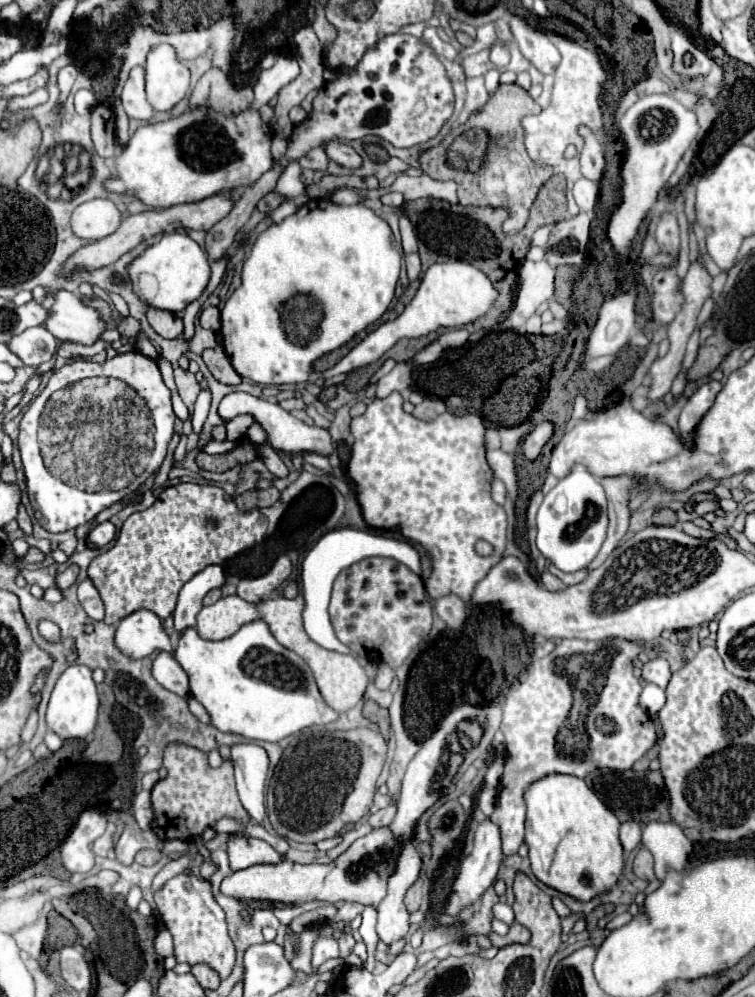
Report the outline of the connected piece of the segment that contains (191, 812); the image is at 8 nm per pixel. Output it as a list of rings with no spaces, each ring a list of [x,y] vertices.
[[[170,743],[164,751],[164,767],[168,769],[168,777],[158,781],[152,789],[152,805],[154,813],[166,815],[166,823],[156,821],[156,831],[164,835],[168,827],[168,839],[194,839],[198,837],[206,827],[210,827],[214,821],[222,817],[234,817],[238,821],[248,821],[248,813],[244,811],[234,783],[234,771],[232,763],[224,761],[222,767],[212,769],[208,765],[208,755],[194,747],[184,747],[180,743]]]

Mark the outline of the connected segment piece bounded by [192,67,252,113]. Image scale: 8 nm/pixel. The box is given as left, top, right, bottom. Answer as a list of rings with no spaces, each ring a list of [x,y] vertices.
[[[210,69],[198,81],[192,91],[192,105],[210,105],[216,111],[224,113],[240,113],[250,107],[252,97],[242,97],[232,83],[228,83],[226,73],[220,69]]]

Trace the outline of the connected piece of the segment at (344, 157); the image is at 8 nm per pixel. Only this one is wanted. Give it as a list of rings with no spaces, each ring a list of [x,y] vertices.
[[[340,141],[326,143],[324,151],[326,151],[326,155],[328,155],[330,159],[334,159],[334,161],[336,161],[338,165],[342,165],[342,167],[356,169],[356,167],[362,165],[360,155],[358,155],[350,145],[346,145],[346,143],[340,143]]]

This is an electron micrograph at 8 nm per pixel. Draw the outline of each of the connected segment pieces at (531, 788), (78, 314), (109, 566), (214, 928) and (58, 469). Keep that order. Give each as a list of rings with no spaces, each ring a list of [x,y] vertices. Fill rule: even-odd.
[[[552,773],[528,785],[526,793],[526,835],[528,859],[538,881],[572,895],[578,901],[608,891],[624,869],[624,849],[620,847],[620,821],[604,807],[584,779]]]
[[[34,287],[32,289],[32,295],[34,295],[34,301],[36,303],[42,303],[48,295],[52,295],[54,303],[52,307],[48,309],[48,317],[44,321],[44,327],[62,343],[80,343],[80,345],[94,345],[102,333],[106,331],[106,321],[102,319],[100,311],[94,309],[92,305],[88,305],[80,295],[72,293],[72,291],[66,291],[66,289],[58,289],[58,291],[50,291],[46,287]]]
[[[180,483],[164,489],[150,509],[132,513],[124,521],[114,547],[100,553],[88,567],[88,577],[92,579],[94,587],[98,589],[106,605],[106,623],[114,625],[138,609],[150,609],[156,615],[160,615],[160,619],[166,619],[174,611],[178,593],[186,581],[190,581],[204,567],[222,565],[240,551],[262,543],[266,525],[268,525],[266,515],[262,515],[258,509],[252,511],[238,509],[234,499],[216,485]]]
[[[180,873],[164,883],[160,891],[154,893],[158,913],[166,923],[166,929],[174,937],[174,955],[178,963],[204,963],[218,973],[220,979],[226,979],[234,967],[236,951],[228,935],[226,915],[222,907],[214,901],[210,883],[198,881],[194,875]]]
[[[130,351],[130,353],[116,355],[114,359],[108,359],[108,361],[104,361],[104,363],[72,361],[72,363],[68,363],[66,367],[54,371],[54,373],[50,375],[50,381],[46,383],[44,391],[30,403],[28,411],[24,413],[24,419],[20,421],[20,437],[18,437],[18,449],[20,449],[20,455],[22,455],[22,465],[24,465],[24,475],[26,475],[26,489],[28,489],[28,497],[30,497],[30,505],[32,505],[32,509],[34,509],[36,521],[38,521],[46,531],[50,531],[50,533],[62,533],[62,531],[76,529],[76,527],[80,527],[80,525],[92,521],[100,511],[104,511],[104,509],[112,507],[114,503],[122,501],[124,497],[136,493],[138,487],[140,487],[150,475],[154,475],[154,473],[158,471],[160,463],[164,461],[168,443],[170,443],[170,439],[172,439],[172,435],[174,435],[174,419],[176,419],[176,415],[174,415],[174,411],[172,411],[170,389],[164,385],[156,361],[150,359],[150,357],[146,357],[146,355],[142,355],[142,353],[138,353],[138,351]],[[86,377],[114,377],[114,379],[116,379],[116,385],[114,385],[114,387],[112,387],[112,385],[110,385],[110,387],[104,387],[106,383],[98,383],[96,379],[86,379]],[[88,445],[90,445],[92,449],[96,449],[96,451],[92,451],[96,459],[94,459],[94,457],[88,457],[88,455],[92,455]],[[90,459],[94,459],[94,461],[92,461],[92,463],[94,463],[94,469],[88,469]]]

